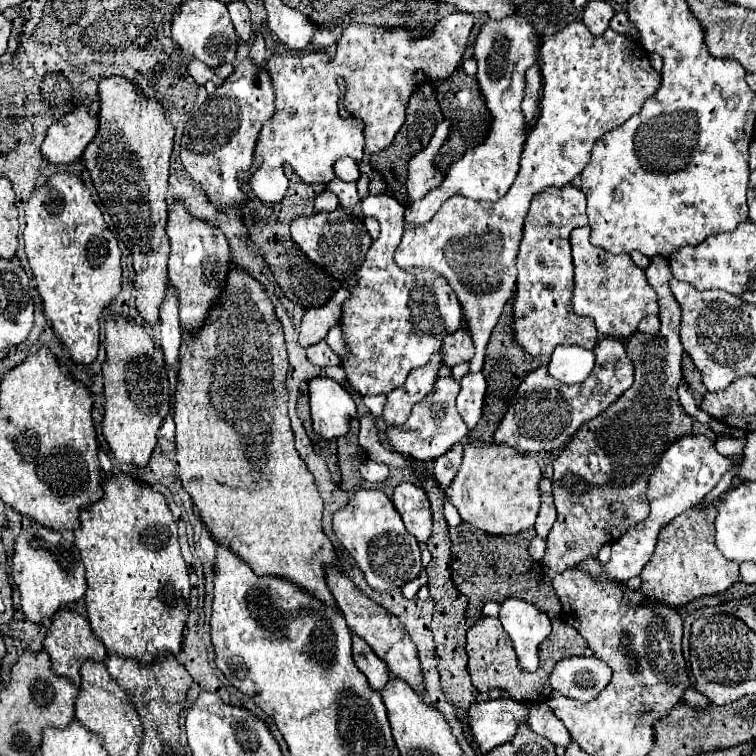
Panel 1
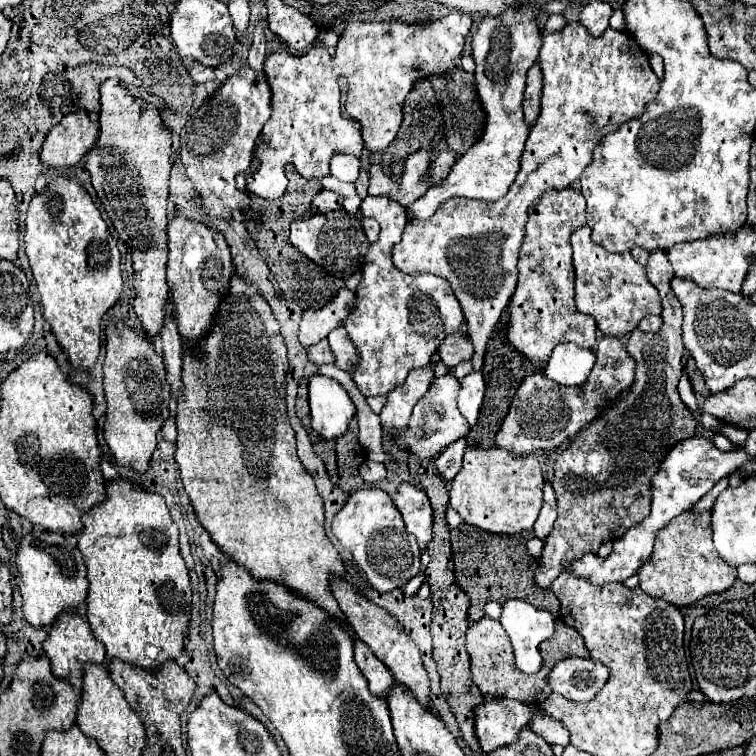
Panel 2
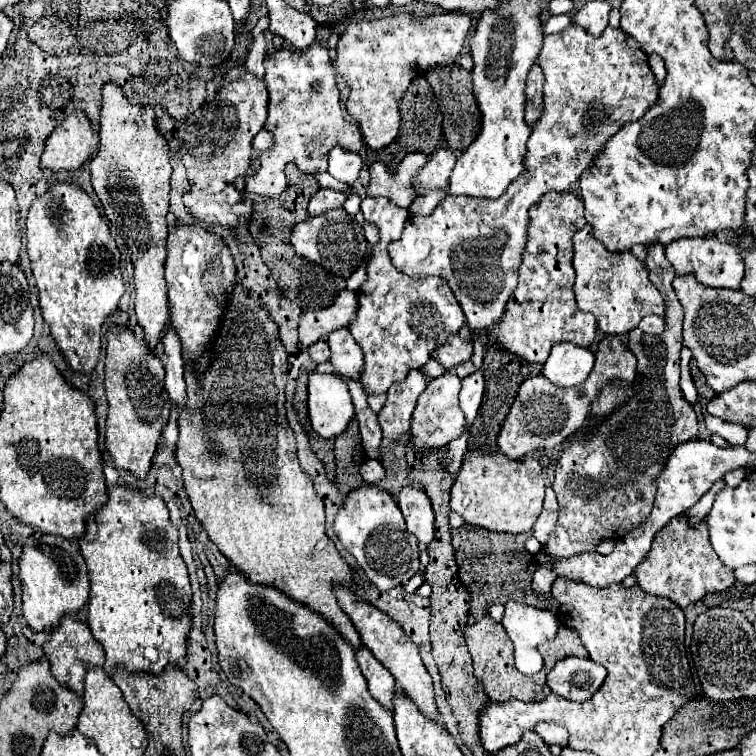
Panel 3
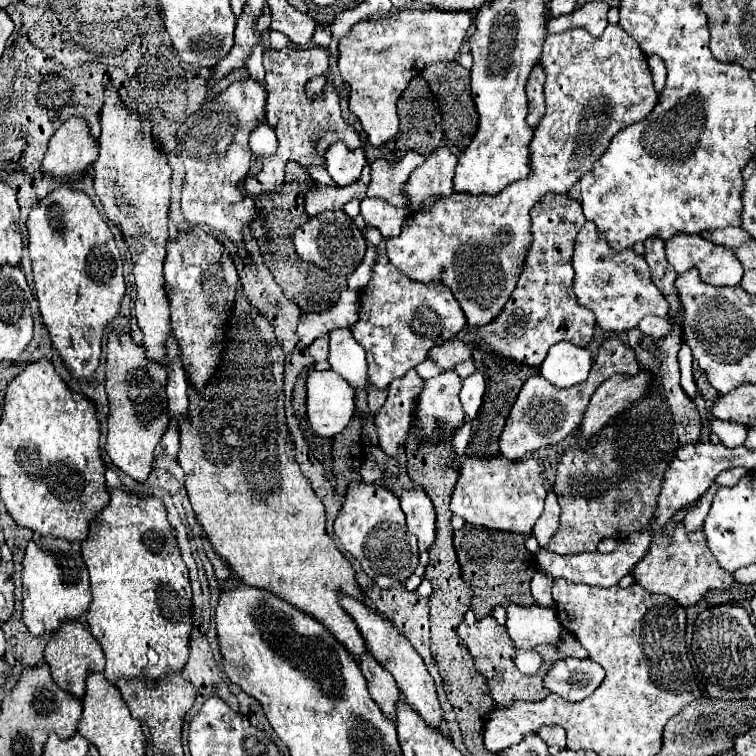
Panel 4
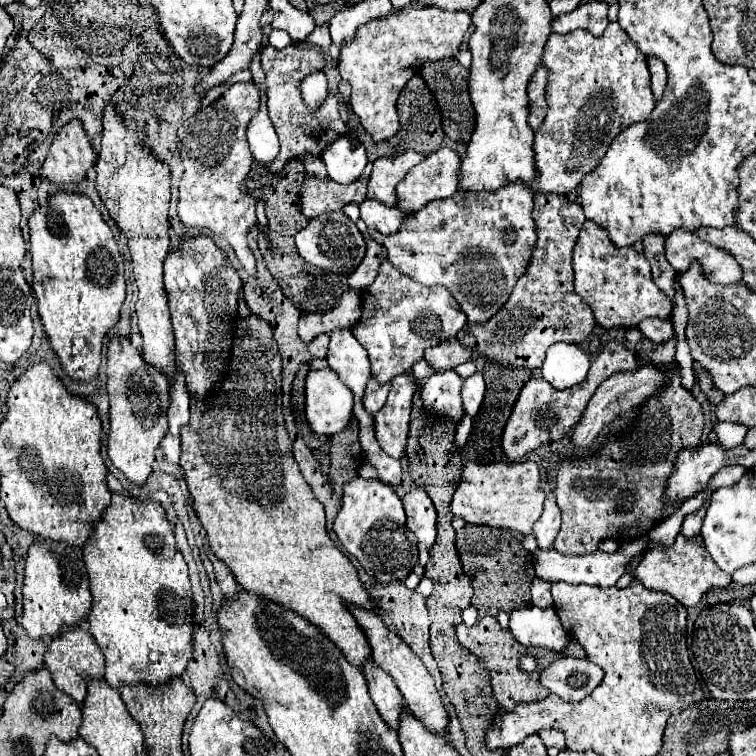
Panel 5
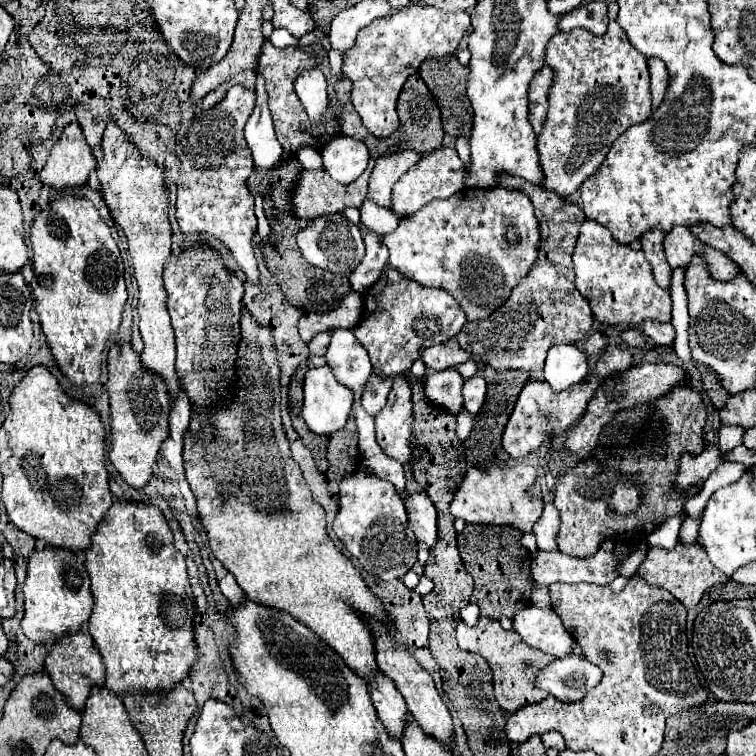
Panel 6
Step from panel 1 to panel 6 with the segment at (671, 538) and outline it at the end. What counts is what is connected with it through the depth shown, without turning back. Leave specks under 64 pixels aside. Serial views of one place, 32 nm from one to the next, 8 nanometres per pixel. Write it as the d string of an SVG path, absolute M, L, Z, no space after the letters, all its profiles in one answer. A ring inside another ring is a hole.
M678 540L678 544L672 550L666 548L658 548L658 546L650 546L646 560L640 564L642 566L642 576L650 586L658 586L668 590L674 598L678 598L686 608L694 608L702 594L708 592L712 586L716 584L726 584L730 578L724 576L724 572L720 572L710 560L708 554L704 552L700 542L694 544L682 544Z

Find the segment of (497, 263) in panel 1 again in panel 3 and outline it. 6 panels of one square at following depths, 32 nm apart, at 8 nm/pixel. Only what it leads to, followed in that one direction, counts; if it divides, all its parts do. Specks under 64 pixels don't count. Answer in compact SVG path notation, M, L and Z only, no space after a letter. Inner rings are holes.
M570 24L560 34L550 34L544 38L544 46L538 56L538 64L544 70L544 112L534 124L530 140L526 144L524 156L524 176L518 176L516 182L496 200L470 198L470 196L448 196L438 204L430 216L412 216L402 232L398 242L390 244L392 264L408 276L440 276L448 280L456 300L460 302L466 324L472 332L474 354L472 362L476 370L482 366L484 344L488 342L488 328L500 320L504 306L518 282L518 266L522 262L522 250L528 236L528 210L536 204L542 194L548 190L564 192L580 178L580 174L592 166L596 154L604 148L604 142L618 132L628 122L640 120L644 112L656 102L658 84L656 76L648 66L648 56L642 52L640 44L620 28L608 26L600 38L594 38L584 28Z

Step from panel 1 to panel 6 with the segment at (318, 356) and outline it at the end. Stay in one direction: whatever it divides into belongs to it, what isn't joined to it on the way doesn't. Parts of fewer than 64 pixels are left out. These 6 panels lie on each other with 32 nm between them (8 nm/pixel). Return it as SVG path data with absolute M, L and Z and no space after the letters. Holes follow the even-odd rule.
M322 332L322 334L314 336L312 342L308 344L310 354L314 354L314 356L324 356L326 350L328 350L328 344L330 344L330 334L328 334L328 332Z

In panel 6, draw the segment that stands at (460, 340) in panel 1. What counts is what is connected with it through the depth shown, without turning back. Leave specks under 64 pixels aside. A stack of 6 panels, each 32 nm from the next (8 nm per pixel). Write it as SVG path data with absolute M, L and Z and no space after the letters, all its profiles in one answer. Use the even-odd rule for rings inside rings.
M456 338L448 340L444 344L430 346L430 348L422 350L422 360L426 362L426 366L430 370L446 370L446 368L458 366L458 364L470 360L470 358L472 358L472 354L464 352Z

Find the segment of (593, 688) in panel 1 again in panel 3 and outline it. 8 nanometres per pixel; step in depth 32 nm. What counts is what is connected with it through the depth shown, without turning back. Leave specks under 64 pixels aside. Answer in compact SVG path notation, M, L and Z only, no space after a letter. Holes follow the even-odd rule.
M564 658L548 672L548 686L566 700L584 702L604 684L606 668L590 658Z

